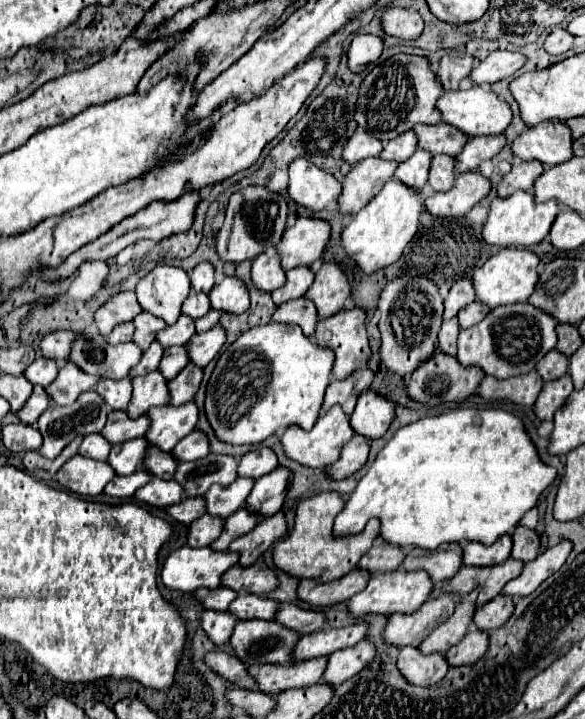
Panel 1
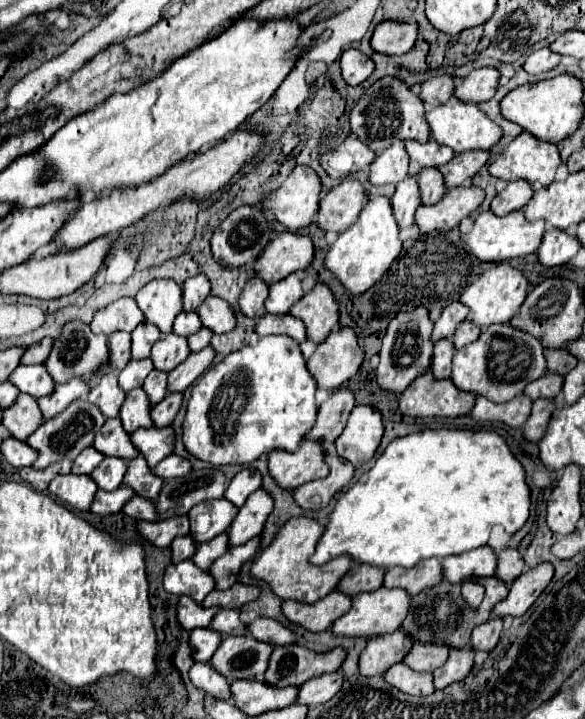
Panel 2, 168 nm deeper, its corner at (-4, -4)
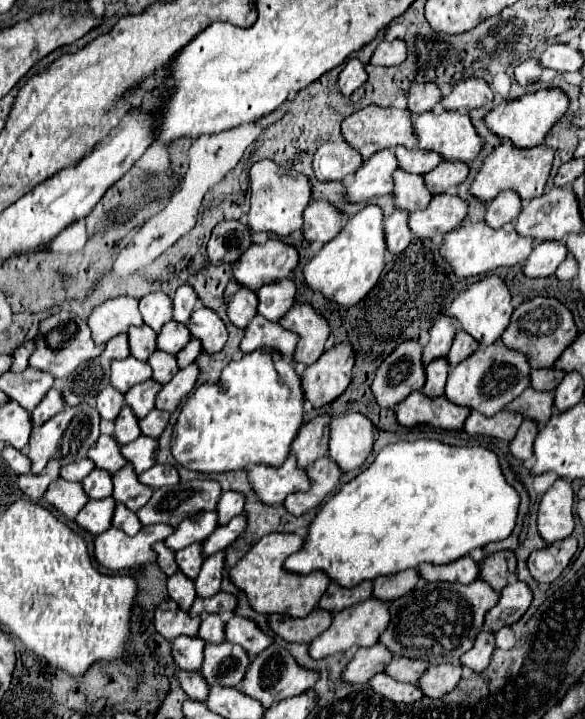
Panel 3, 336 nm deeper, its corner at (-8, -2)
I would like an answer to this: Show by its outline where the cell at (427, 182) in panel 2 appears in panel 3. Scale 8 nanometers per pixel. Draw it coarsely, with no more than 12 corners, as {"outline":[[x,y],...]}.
{"outline":[[393,172],[395,208],[415,212],[429,204],[421,176]]}

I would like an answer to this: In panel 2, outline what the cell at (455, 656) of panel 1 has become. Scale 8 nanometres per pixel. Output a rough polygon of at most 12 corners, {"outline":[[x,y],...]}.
{"outline":[[471,646],[453,648],[433,672],[435,688],[463,680],[475,664]]}

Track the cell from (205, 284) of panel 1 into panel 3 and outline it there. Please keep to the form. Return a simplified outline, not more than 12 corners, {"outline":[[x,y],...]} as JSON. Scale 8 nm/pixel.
{"outline":[[187,284],[173,294],[173,320],[187,324],[197,296]]}

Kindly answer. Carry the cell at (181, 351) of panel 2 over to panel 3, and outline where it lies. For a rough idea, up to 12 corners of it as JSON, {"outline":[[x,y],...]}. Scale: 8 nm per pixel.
{"outline":[[153,352],[151,380],[167,384],[179,370],[175,356]]}

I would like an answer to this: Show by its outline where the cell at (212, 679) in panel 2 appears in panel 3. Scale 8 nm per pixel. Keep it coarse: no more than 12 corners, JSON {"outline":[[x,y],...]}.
{"outline":[[177,672],[177,682],[191,700],[205,702],[209,688],[199,672]]}

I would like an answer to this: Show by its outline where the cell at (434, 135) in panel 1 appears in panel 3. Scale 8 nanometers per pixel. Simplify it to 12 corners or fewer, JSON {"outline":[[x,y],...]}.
{"outline":[[393,148],[397,168],[431,172],[441,158],[433,152]]}

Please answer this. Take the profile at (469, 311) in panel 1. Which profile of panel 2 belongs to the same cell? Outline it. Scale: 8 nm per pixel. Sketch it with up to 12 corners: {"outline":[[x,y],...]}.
{"outline":[[463,320],[453,334],[455,348],[477,340],[481,328]]}

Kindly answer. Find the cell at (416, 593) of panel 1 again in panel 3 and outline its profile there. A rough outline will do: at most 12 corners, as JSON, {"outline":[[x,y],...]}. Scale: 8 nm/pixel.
{"outline":[[373,598],[333,614],[309,644],[321,660],[373,646],[389,624],[385,602]]}

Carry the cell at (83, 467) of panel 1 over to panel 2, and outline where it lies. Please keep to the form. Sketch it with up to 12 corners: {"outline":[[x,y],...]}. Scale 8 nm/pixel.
{"outline":[[61,474],[49,492],[89,510],[99,486],[89,474]]}

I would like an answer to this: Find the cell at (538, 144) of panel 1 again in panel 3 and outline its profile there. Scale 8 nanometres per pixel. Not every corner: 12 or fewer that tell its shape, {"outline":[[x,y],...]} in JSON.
{"outline":[[503,142],[485,156],[471,196],[543,194],[553,164],[547,146]]}

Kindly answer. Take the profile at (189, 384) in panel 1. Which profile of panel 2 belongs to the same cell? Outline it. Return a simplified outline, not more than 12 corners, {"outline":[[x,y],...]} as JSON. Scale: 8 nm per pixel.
{"outline":[[171,392],[153,406],[155,426],[169,426],[183,402]]}

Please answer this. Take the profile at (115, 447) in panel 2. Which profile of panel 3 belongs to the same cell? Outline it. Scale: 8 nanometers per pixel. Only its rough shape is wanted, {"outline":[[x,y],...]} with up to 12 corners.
{"outline":[[113,436],[101,438],[87,456],[95,468],[115,474],[125,460]]}

